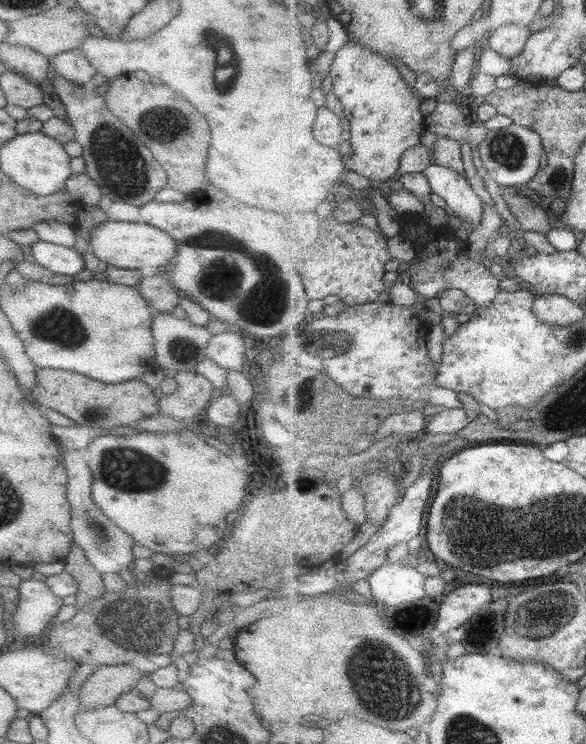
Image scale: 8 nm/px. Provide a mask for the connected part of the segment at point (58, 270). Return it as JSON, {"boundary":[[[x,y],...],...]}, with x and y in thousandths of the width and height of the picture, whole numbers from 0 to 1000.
{"boundary":[[[68,323],[61,328],[55,328],[53,333],[60,352],[97,371],[106,368],[109,371],[126,371],[145,362],[140,343],[126,333]]]}

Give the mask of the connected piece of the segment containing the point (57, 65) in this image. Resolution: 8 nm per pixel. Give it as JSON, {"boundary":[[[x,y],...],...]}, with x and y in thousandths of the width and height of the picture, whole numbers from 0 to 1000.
{"boundary":[[[133,66],[106,70],[85,79],[87,95],[133,116],[155,114],[155,108],[164,102],[164,91],[154,87],[147,75]]]}

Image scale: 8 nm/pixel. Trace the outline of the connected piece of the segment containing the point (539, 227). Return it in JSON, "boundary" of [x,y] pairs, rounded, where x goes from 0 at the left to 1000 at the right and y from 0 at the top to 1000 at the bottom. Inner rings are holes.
{"boundary":[[[858,253],[857,261],[892,312],[920,312],[932,316],[942,312],[945,304],[923,273],[891,263],[879,253]]]}

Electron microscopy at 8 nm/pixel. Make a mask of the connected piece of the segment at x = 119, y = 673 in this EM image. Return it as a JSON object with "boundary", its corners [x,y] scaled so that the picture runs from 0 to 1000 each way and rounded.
{"boundary":[[[224,891],[171,894],[133,927],[137,952],[157,954],[195,948],[208,931],[230,930],[237,914],[254,906],[227,897]]]}

